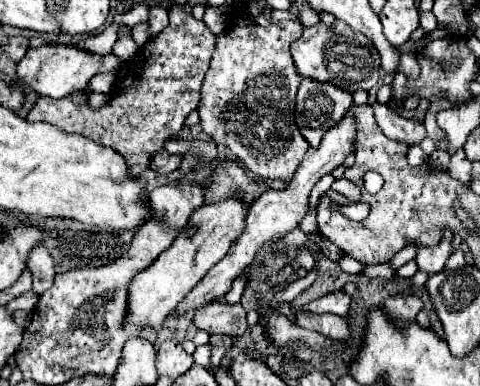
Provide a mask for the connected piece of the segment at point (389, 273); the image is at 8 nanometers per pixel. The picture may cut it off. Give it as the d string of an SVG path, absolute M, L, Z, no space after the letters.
M387 262L387 264L379 264L379 266L365 266L365 270L361 272L367 278L387 278L391 280L395 276L395 268Z

